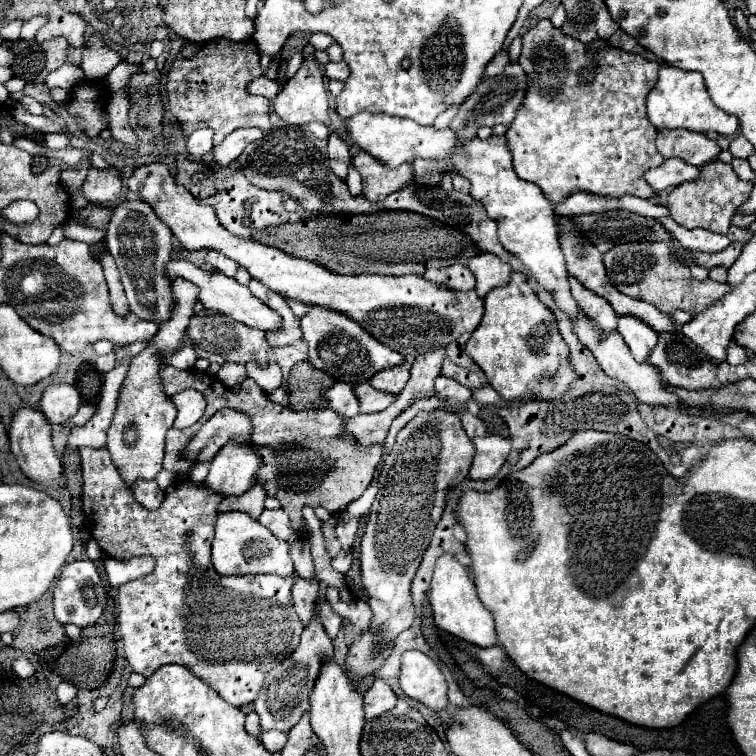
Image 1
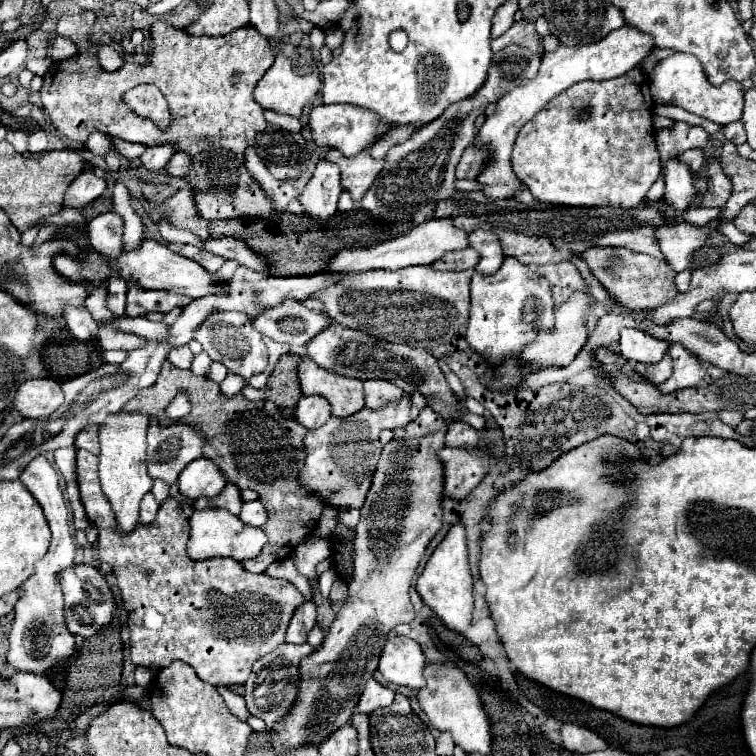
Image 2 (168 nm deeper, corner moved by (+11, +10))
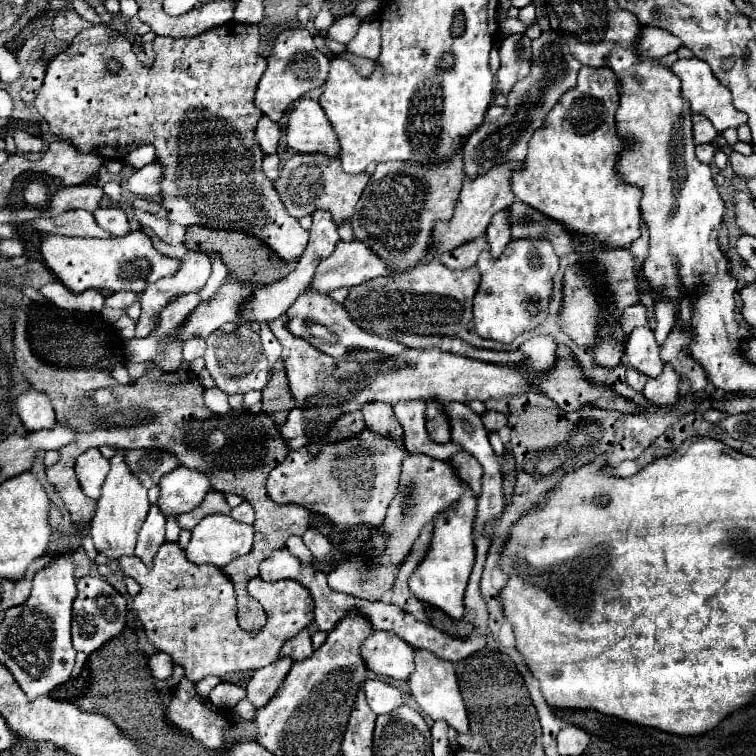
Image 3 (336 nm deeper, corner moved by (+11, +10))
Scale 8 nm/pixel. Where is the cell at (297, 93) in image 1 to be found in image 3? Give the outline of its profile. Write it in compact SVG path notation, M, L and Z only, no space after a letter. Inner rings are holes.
M293 28L293 30L283 30L277 36L275 48L269 56L269 66L259 80L257 94L255 94L255 106L269 116L273 122L279 122L291 102L295 102L299 96L305 92L319 88L327 80L327 68L329 68L329 58L315 48L313 36L305 28Z

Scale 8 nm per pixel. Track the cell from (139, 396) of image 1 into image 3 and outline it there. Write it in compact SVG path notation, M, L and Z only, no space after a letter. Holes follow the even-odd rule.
M121 450L109 460L111 470L103 482L101 488L101 498L97 500L97 514L91 522L91 538L97 548L97 552L109 556L109 558L119 558L119 556L131 556L135 552L135 540L137 534L145 522L147 510L149 510L149 500L147 500L147 488L141 484L141 480L129 470L125 456Z

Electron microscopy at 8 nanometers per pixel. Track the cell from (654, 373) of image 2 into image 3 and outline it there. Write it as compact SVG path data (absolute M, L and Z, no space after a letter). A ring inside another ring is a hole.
M629 368L629 370L627 370L627 382L629 382L629 386L633 386L637 392L641 392L643 386L647 384L647 378L645 378L645 374Z

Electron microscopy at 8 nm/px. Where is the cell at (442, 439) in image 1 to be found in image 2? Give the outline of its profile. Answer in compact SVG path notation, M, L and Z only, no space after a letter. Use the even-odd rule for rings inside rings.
M423 408L421 414L419 414L419 418L413 420L409 426L405 426L405 430L395 430L395 438L397 438L397 440L389 442L389 444L383 448L381 462L379 462L377 472L375 472L375 476L373 476L373 486L371 486L371 490L369 490L369 494L367 494L365 506L361 508L361 520L359 520L359 524L357 524L357 536L355 536L355 544L353 544L353 578L351 578L351 582L349 582L347 600L345 600L345 604L341 606L341 610L337 612L337 618L333 620L333 624L329 626L323 644L321 644L313 654L309 654L307 658L301 660L301 678L299 678L297 700L295 700L295 704L291 706L289 714L287 714L281 722L275 722L273 728L271 728L271 744L273 744L273 748L275 748L279 754L283 754L283 752L287 752L287 750L295 750L295 748L299 748L299 746L319 746L319 744L325 742L341 724L345 726L345 724L351 720L351 716L353 716L353 712L355 712L355 708L357 708L359 696L361 696L361 692L363 692L367 680L369 680L369 678L375 674L375 670L377 670L379 654L381 654L381 650L383 650L383 646L385 646L387 634L389 634L397 624L411 622L413 616L415 616L415 614L413 614L413 606L411 606L411 602L409 602L411 578L413 578L413 574L415 574L415 570L417 570L417 566L419 566L419 562L421 562L421 558L423 558L423 554L425 554L425 548L429 546L431 538L439 532L439 528L441 528L441 516L443 516L443 510L441 510L441 500L443 500L443 494L441 494L441 492L443 492L443 466L441 466L441 460L437 458L435 452L437 452L439 448L443 448L445 422L441 422L441 418L437 418L437 414L433 414L433 410Z

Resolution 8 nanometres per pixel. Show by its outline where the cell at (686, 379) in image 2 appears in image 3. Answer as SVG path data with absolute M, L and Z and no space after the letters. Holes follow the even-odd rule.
M663 366L663 374L645 384L643 396L649 402L661 404L661 406L667 406L667 404L671 406L677 400L681 400L681 404L685 404L689 398L681 398L679 384L681 384L681 374L677 374L677 370L673 370L673 366Z

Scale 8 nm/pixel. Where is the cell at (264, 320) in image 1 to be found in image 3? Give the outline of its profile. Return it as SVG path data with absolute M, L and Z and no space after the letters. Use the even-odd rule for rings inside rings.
M143 230L129 232L121 238L71 238L71 236L53 236L43 234L41 242L41 256L51 272L71 290L71 292L85 292L89 288L95 290L131 290L141 294L147 284L157 282L159 278L173 276L181 268L181 260L163 256L155 250L149 234Z

